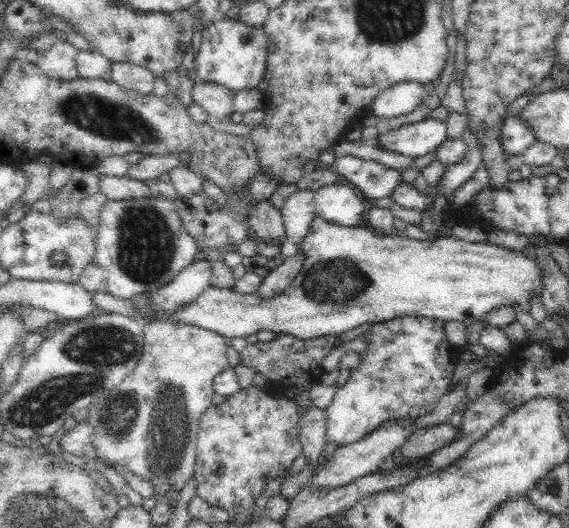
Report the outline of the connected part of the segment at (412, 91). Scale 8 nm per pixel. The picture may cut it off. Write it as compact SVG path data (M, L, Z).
M413 80L401 82L381 92L375 102L370 104L369 114L382 118L376 127L383 133L388 130L390 118L397 118L415 110L424 96L425 89L421 83L415 83Z

